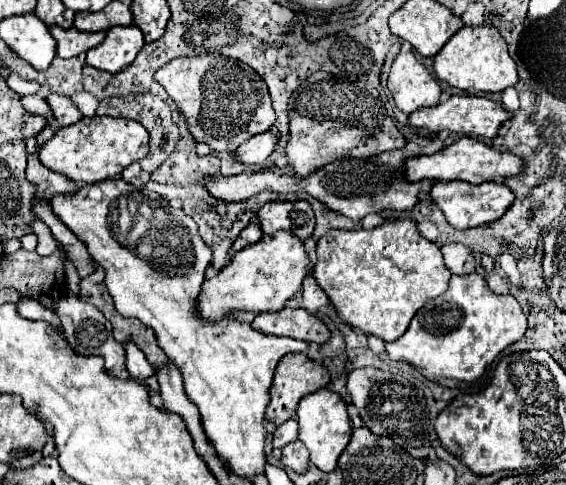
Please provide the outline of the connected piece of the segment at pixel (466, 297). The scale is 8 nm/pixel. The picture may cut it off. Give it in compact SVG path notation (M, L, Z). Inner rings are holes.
M468 274L468 276L452 276L450 286L444 294L438 298L426 302L412 318L408 330L394 340L392 344L386 344L386 352L390 360L404 360L418 368L428 380L446 386L446 388L460 388L464 382L478 380L486 368L494 362L494 358L510 344L518 342L526 332L526 316L516 302L514 296L498 296L494 294L486 280L480 274Z

